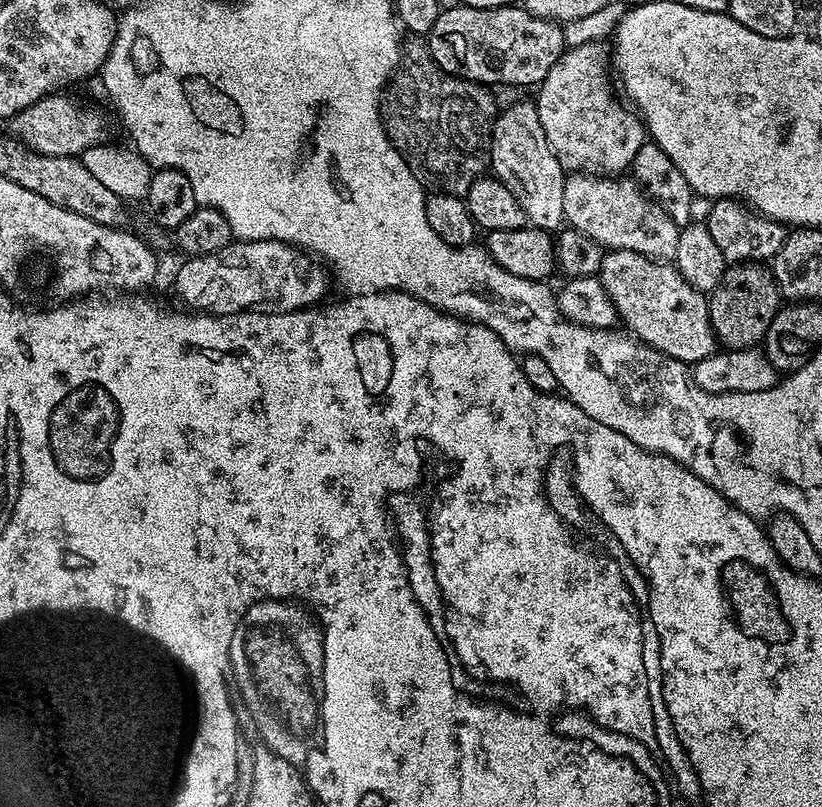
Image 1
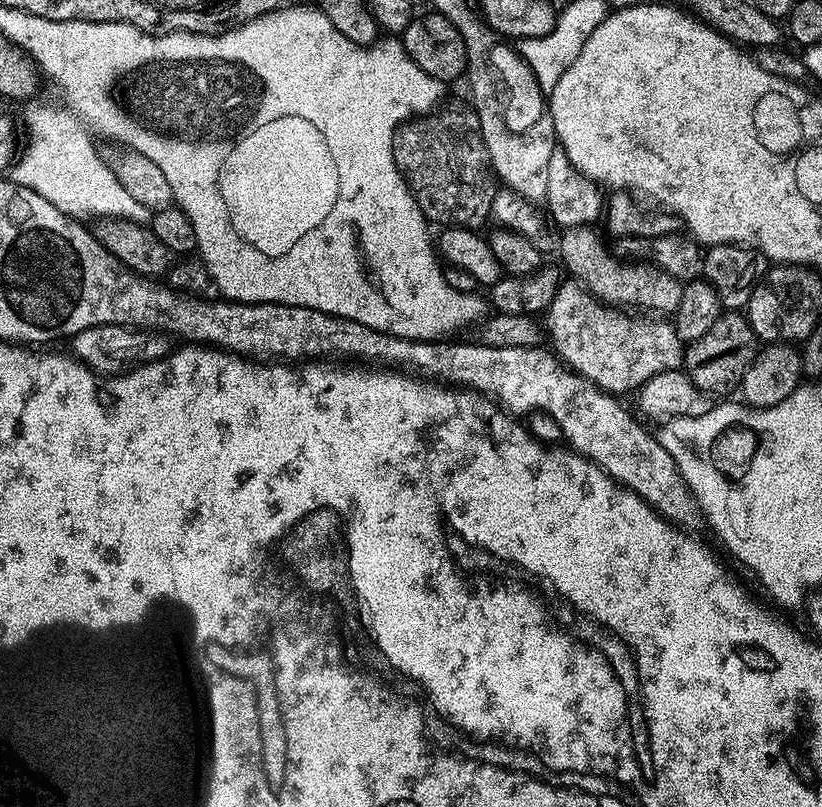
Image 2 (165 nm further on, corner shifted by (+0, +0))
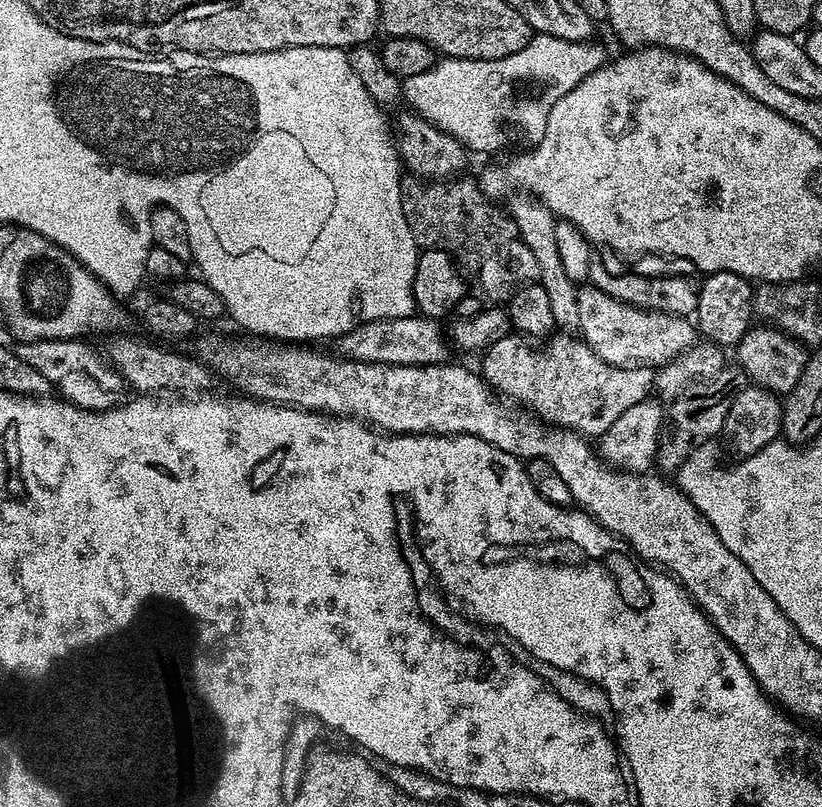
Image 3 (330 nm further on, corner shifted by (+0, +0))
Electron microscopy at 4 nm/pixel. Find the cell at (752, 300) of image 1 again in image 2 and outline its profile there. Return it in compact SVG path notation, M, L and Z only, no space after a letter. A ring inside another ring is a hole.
M728 310L720 315L714 326L710 326L710 330L706 330L706 334L702 334L702 338L687 345L682 368L692 379L694 386L698 386L698 390L716 398L724 398L727 397L724 396L727 392L735 393L739 389L757 351L758 341L747 315L736 310Z

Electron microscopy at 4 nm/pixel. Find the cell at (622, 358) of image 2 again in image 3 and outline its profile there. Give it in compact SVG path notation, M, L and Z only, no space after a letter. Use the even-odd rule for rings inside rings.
M509 334L484 349L482 359L478 371L493 392L519 402L539 419L553 426L570 428L585 438L603 436L618 419L618 414L649 399L654 388L651 367L614 368L598 358L583 339L572 334L553 335L539 346L529 346L525 337Z

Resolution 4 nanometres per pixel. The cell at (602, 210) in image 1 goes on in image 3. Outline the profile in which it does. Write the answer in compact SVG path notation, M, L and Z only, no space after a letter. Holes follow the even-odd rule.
M590 282L577 287L576 292L581 323L579 335L594 350L594 354L598 354L598 358L614 368L663 366L669 364L678 354L682 354L691 344L697 343L698 328L689 317L672 316L669 312L656 312L652 308L635 308L618 298L610 298L610 294L598 290Z

